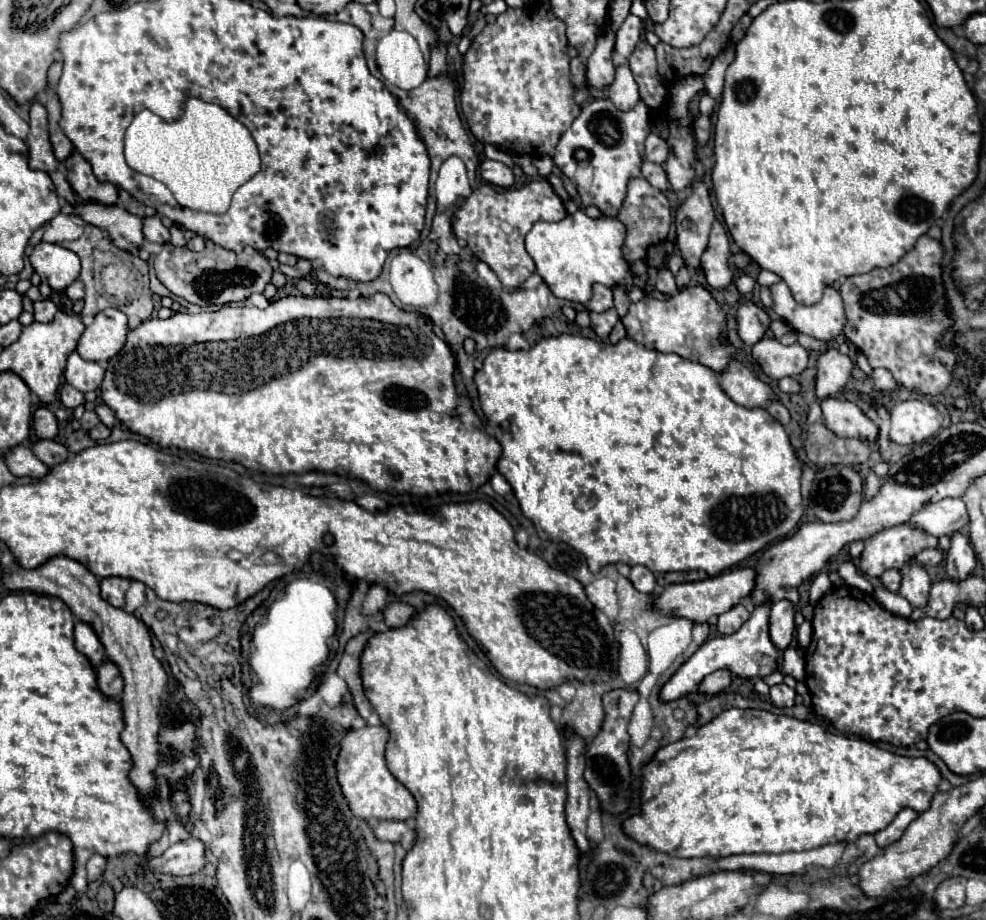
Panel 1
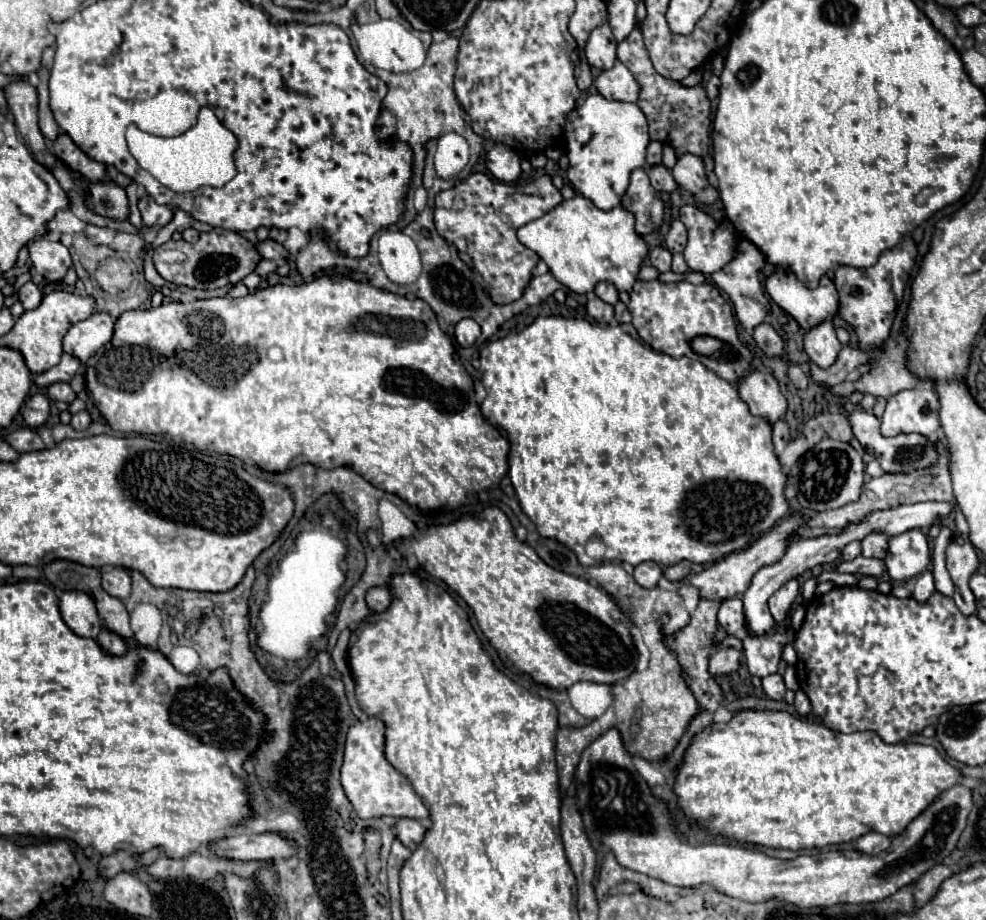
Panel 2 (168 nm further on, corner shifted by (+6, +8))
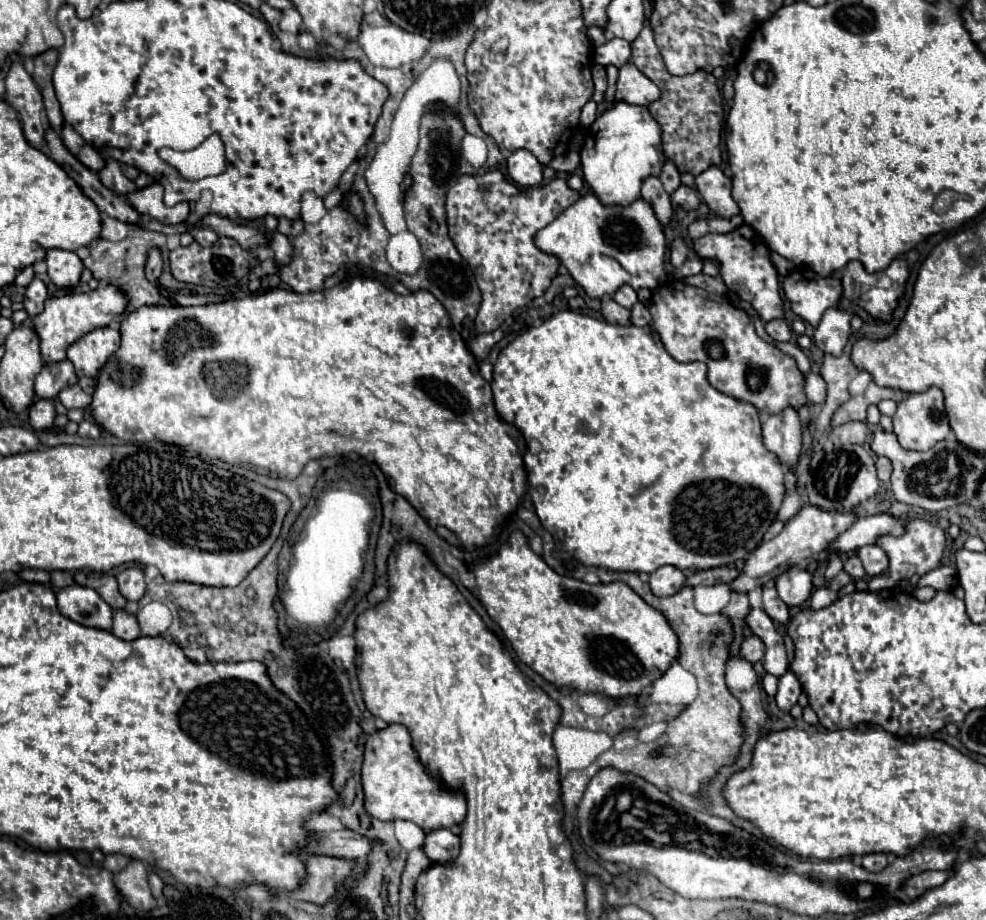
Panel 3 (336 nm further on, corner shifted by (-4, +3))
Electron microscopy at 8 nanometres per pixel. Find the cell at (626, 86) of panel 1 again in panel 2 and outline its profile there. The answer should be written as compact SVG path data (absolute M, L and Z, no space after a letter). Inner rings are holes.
M616 60L616 64L610 70L604 70L598 76L596 88L608 100L622 100L622 102L636 102L640 94L636 78L620 60Z

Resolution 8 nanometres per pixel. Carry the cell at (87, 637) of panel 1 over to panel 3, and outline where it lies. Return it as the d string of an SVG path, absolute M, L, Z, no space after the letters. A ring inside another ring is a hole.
M70 585L60 589L56 599L64 617L70 617L86 627L96 627L102 631L112 629L112 609L94 589Z

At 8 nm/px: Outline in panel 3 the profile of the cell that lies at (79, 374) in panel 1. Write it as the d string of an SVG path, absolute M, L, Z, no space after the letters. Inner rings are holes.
M62 361L62 363L44 365L34 385L36 385L36 395L40 399L54 399L64 387L70 387L76 383L78 383L78 377L74 373L72 361Z

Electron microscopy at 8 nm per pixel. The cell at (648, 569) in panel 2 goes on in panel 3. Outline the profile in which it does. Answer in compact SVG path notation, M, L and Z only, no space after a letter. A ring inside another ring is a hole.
M664 565L650 575L648 583L656 597L668 597L678 593L684 587L684 581L686 581L686 575L678 567Z

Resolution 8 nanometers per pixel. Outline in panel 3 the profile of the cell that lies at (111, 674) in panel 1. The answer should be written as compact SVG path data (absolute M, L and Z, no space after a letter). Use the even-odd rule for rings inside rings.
M114 611L114 627L112 627L112 635L124 639L124 641L134 641L138 639L140 627L136 617L132 617L128 611Z

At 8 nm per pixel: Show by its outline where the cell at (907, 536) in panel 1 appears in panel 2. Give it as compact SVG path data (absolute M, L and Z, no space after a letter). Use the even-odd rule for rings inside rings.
M872 532L866 538L862 538L862 556L866 558L884 558L888 548L888 536L880 532Z

